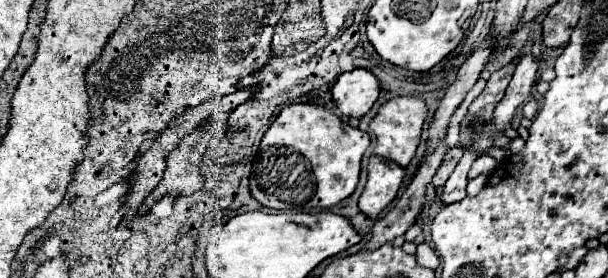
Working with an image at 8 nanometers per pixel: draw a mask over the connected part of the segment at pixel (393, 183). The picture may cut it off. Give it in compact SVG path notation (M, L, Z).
M379 156L369 158L367 170L369 176L359 198L359 210L369 218L377 218L395 200L405 180L405 170L399 164L393 164Z

